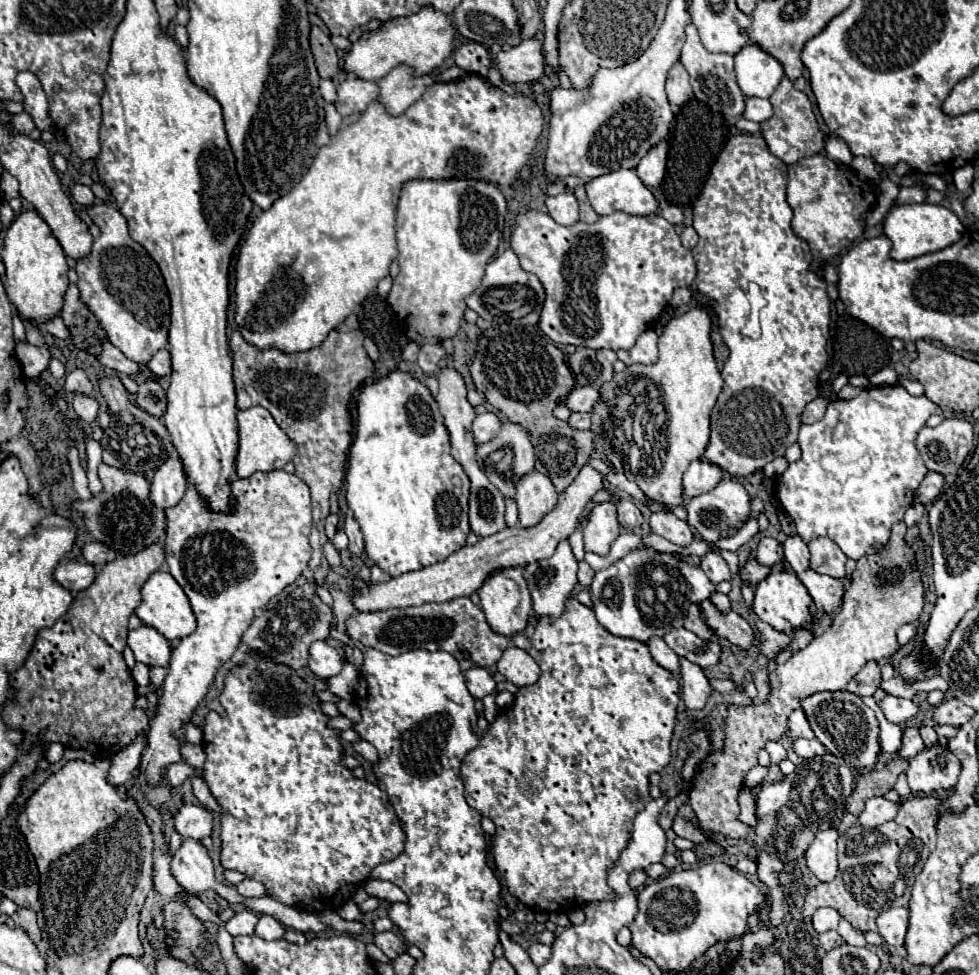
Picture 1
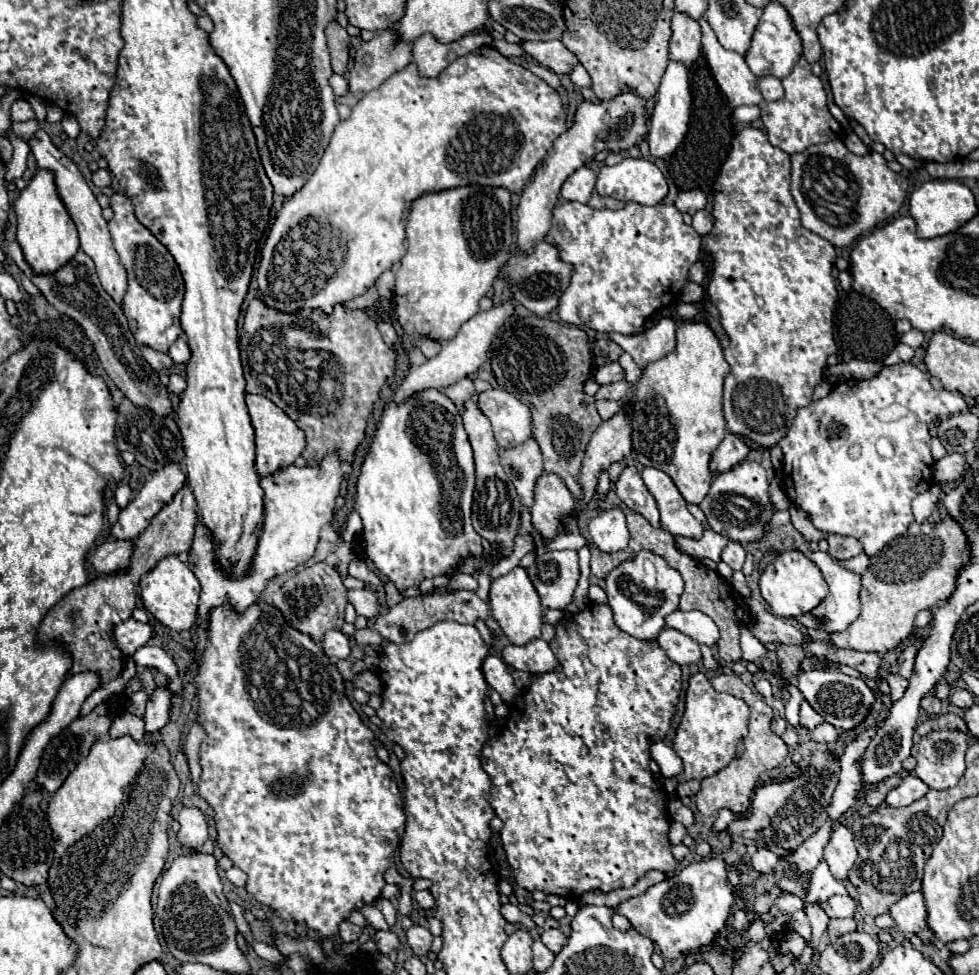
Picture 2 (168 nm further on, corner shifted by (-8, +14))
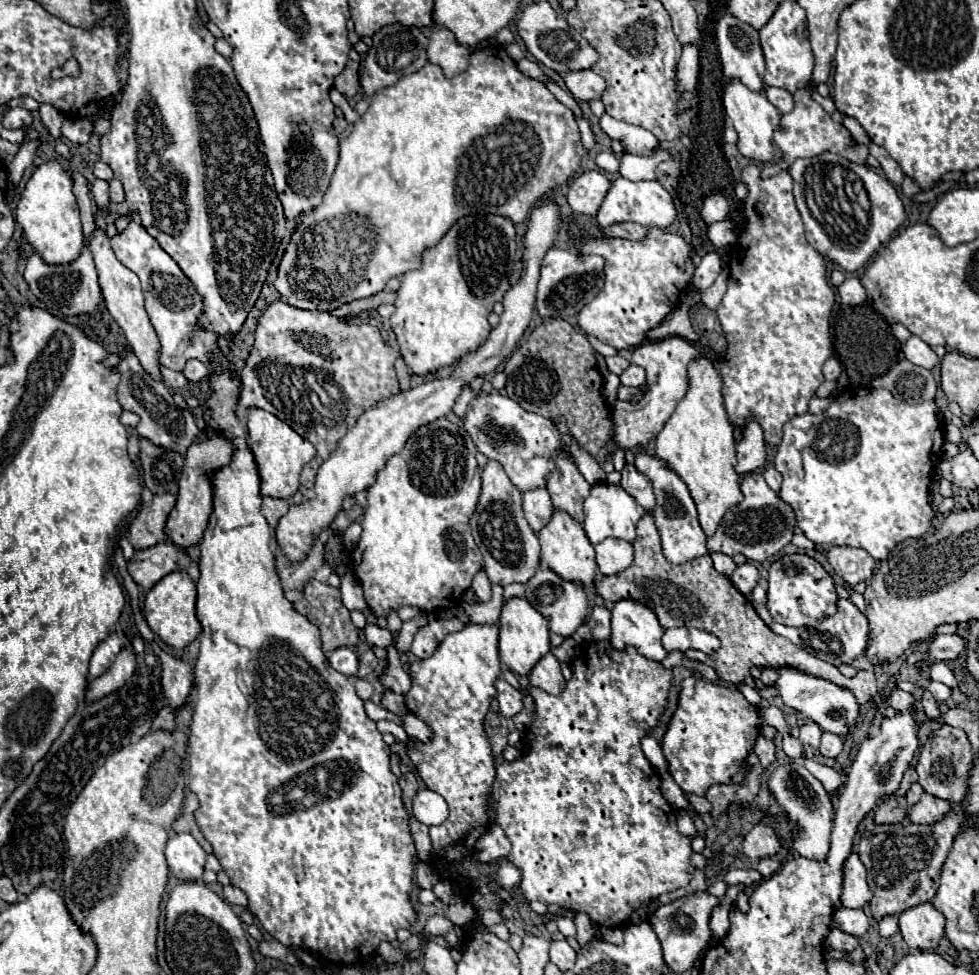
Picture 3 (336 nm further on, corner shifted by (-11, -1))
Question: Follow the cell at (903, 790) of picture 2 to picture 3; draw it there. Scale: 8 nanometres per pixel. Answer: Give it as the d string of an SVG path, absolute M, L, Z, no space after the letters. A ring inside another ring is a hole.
M922 793L920 801L910 807L910 821L920 825L932 825L942 821L950 813L950 809L952 809L950 801Z

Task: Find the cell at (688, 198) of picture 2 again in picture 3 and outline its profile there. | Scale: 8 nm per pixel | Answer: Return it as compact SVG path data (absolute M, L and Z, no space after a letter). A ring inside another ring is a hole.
M716 193L716 195L710 195L706 201L704 201L704 207L702 207L702 219L706 223L716 223L716 221L724 221L730 213L730 203L724 195Z

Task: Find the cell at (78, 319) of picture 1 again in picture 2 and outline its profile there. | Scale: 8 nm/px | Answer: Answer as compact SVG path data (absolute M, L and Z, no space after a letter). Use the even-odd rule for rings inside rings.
M11 242L7 246L7 256L13 260L13 264L17 264L17 268L29 276L29 280L33 280L33 284L43 292L43 296L47 298L47 302L63 316L69 316L71 320L75 320L85 336L91 340L93 350L103 366L103 370L109 374L109 378L115 382L115 386L137 406L147 406L153 412L165 416L171 414L171 400L169 400L169 392L167 388L157 380L155 370L143 360L141 356L141 348L135 342L133 334L129 332L127 326L127 318L121 310L121 306L103 290L97 272L95 272L95 264L93 260L85 254L85 252L77 252L75 258L65 264L61 270L47 274L47 276L37 276L31 272L29 264L23 258L23 252L19 248L17 242Z

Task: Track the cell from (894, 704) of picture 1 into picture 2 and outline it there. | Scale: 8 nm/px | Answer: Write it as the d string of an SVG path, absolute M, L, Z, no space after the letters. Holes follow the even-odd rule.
M889 674L887 680L889 680L889 688L891 688L891 698L893 698L893 702L897 702L905 694L905 688L907 688L909 682L899 678L897 674Z

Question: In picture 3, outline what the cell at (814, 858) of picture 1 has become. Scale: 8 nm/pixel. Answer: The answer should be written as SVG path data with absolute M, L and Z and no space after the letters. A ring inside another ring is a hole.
M852 853L848 857L848 863L844 863L844 891L840 897L844 907L868 907L868 903L872 901L872 891L866 877L866 867L858 859L858 855Z

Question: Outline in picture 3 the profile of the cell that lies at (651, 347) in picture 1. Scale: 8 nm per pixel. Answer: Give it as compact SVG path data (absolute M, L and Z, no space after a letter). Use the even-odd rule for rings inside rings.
M668 337L662 341L644 341L642 345L632 349L632 359L630 363L636 363L640 367L646 369L646 379L648 379L648 393L644 395L644 399L636 405L630 407L612 407L614 409L614 433L612 433L612 441L614 441L614 449L622 447L626 451L632 451L634 447L646 447L650 443L650 439L654 439L662 427L666 425L666 421L670 419L670 415L674 413L678 401L686 395L688 391L688 363L700 359L698 349L682 339L682 337Z

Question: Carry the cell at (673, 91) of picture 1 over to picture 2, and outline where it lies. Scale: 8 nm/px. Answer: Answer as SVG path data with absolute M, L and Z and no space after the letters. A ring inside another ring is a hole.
M673 14L673 36L669 40L669 60L691 68L701 50L701 28L685 14Z

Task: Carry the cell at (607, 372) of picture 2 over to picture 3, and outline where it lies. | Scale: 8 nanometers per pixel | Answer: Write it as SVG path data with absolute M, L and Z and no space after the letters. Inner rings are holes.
M630 365L622 375L622 385L626 387L642 387L646 383L646 371L640 365Z

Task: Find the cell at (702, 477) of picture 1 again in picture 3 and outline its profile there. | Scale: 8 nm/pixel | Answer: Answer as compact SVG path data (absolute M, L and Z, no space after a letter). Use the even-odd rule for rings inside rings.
M748 417L744 431L742 431L744 439L736 445L736 455L738 455L738 465L736 465L736 473L746 475L756 471L758 467L764 465L766 461L766 441L764 441L764 431L762 427Z

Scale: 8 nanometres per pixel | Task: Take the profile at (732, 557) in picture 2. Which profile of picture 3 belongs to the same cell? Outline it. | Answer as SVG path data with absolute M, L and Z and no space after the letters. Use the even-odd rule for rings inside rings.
M748 561L748 563L744 563L744 565L738 565L730 579L732 579L734 587L736 587L740 593L750 595L752 589L754 589L754 587L758 585L758 581L760 581L760 573L758 573L758 569L754 567L754 563Z

